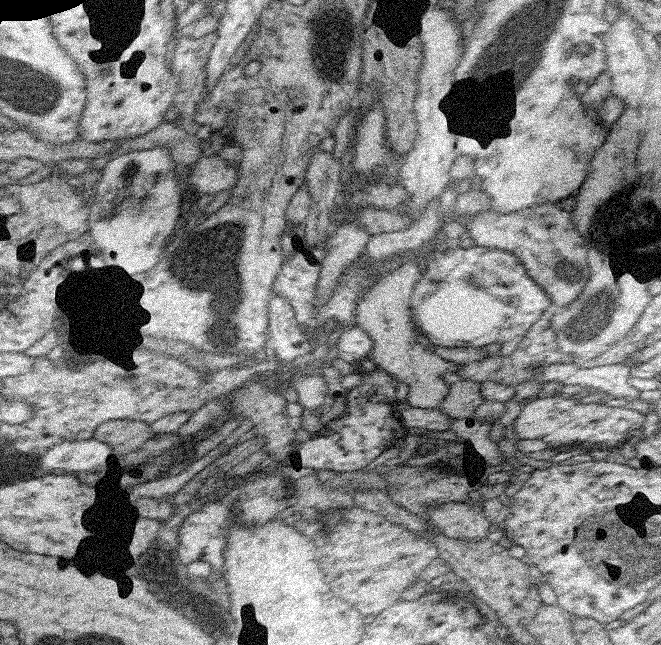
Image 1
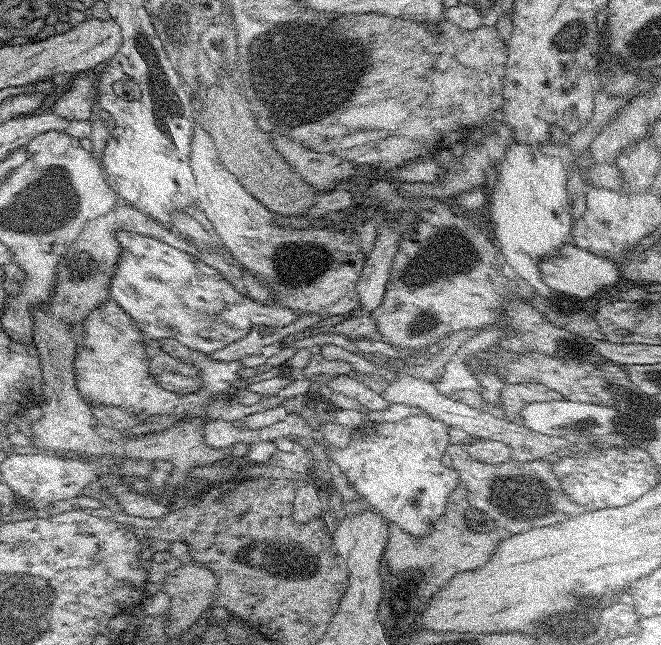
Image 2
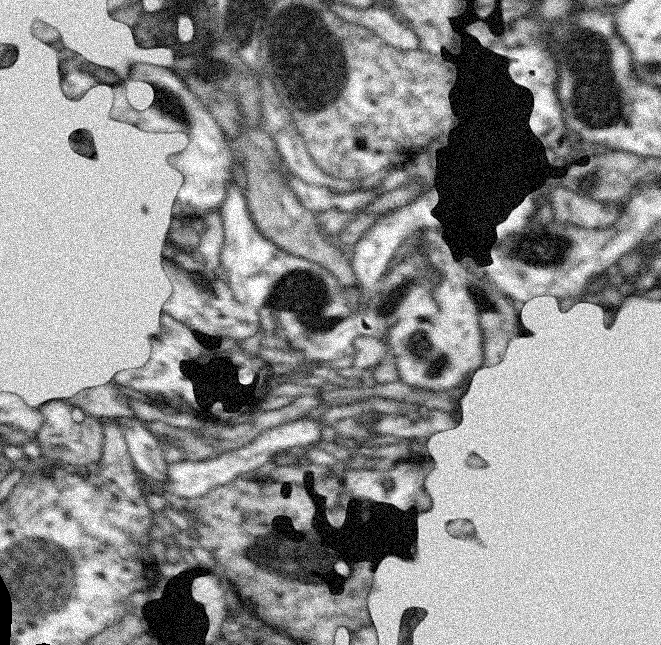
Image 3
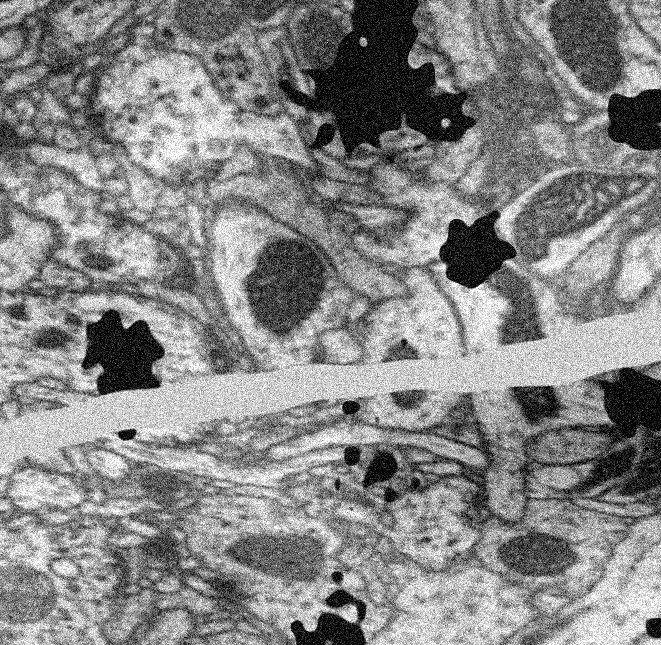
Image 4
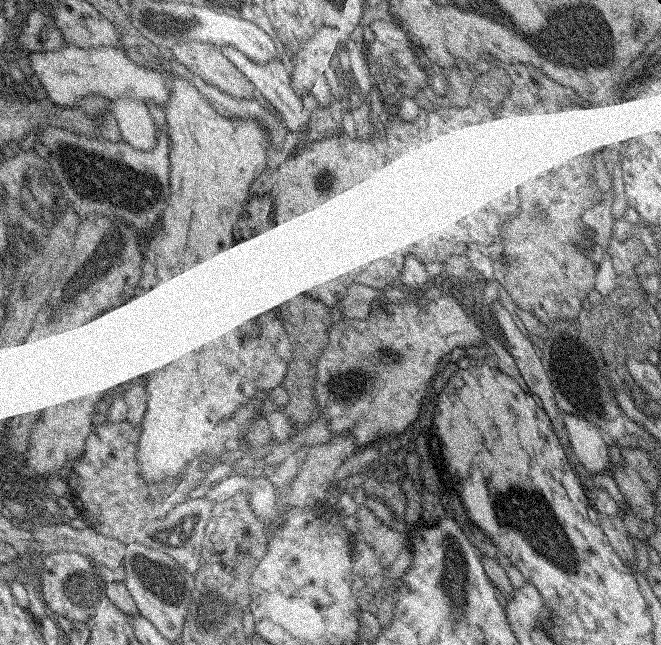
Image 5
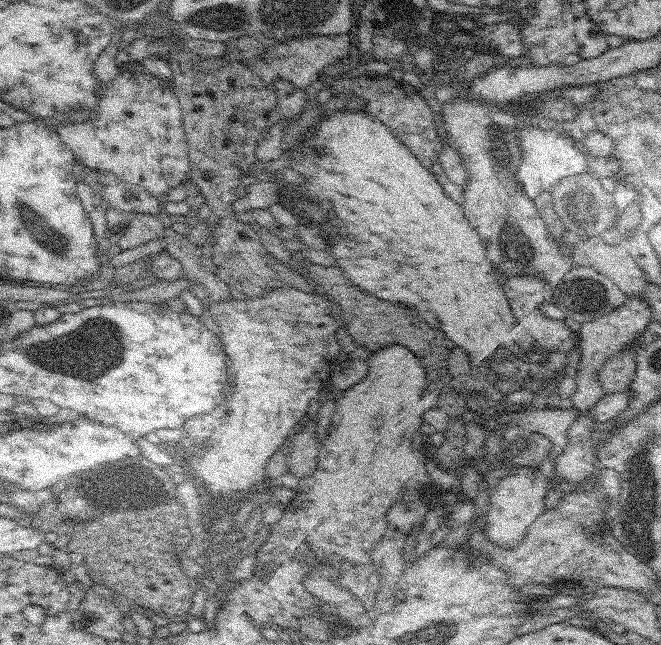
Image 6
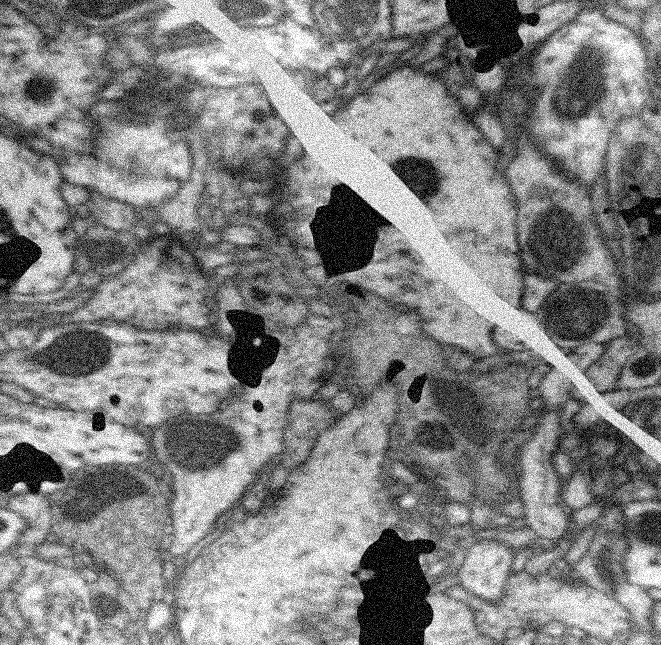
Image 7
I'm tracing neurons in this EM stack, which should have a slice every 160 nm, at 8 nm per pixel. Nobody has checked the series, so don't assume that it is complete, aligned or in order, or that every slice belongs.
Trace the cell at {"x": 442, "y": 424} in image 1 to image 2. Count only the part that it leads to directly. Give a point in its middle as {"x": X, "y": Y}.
{"x": 267, "y": 418}

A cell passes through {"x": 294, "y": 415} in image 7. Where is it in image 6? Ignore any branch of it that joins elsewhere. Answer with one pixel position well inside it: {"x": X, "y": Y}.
{"x": 303, "y": 459}

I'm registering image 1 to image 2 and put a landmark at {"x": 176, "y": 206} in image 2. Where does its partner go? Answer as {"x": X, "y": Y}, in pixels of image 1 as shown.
{"x": 487, "y": 195}

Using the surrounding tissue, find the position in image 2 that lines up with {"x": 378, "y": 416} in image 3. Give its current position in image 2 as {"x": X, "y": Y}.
{"x": 345, "y": 387}

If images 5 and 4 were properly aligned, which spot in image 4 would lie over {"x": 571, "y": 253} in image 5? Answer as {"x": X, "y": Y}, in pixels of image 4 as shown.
{"x": 236, "y": 557}

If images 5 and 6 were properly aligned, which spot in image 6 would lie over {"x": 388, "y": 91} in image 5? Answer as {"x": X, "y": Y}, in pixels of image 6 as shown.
{"x": 424, "y": 476}

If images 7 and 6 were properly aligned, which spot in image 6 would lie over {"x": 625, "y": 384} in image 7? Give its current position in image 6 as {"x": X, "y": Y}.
{"x": 653, "y": 371}

